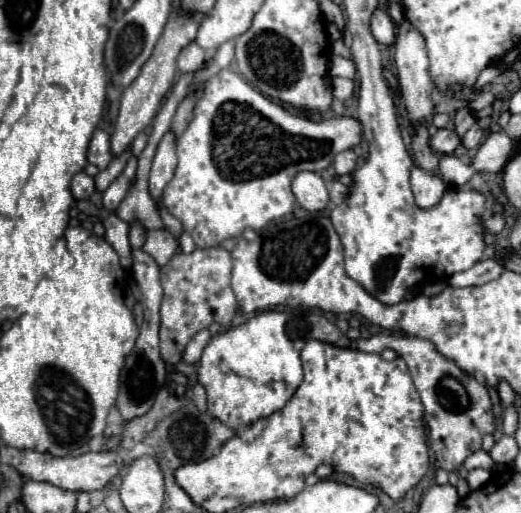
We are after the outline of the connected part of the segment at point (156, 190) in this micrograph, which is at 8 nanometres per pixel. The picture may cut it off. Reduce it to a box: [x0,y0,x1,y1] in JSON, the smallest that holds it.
[149,131,177,199]

